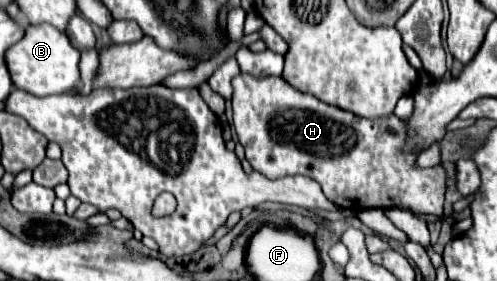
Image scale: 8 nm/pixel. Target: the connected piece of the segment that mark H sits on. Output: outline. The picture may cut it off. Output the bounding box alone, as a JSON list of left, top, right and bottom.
[233,74,445,214]

